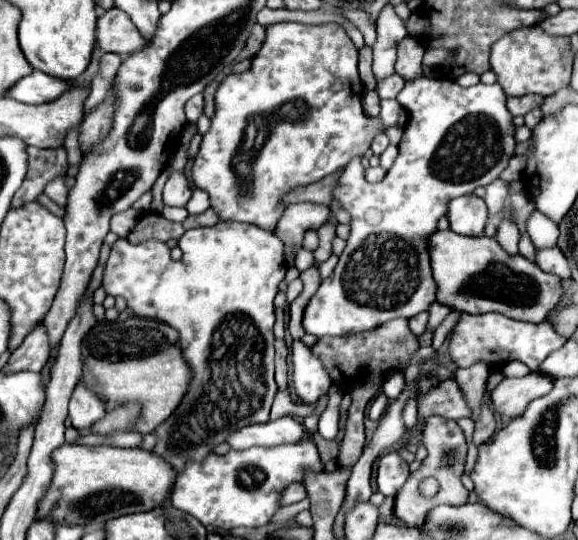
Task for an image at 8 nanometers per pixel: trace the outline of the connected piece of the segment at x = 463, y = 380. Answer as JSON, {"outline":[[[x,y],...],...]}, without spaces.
{"outline":[[[478,362],[470,368],[458,368],[456,372],[456,382],[460,386],[460,390],[466,396],[466,402],[472,410],[472,420],[476,422],[480,416],[480,406],[482,406],[482,396],[486,390],[486,380],[488,380],[488,366]]]}

